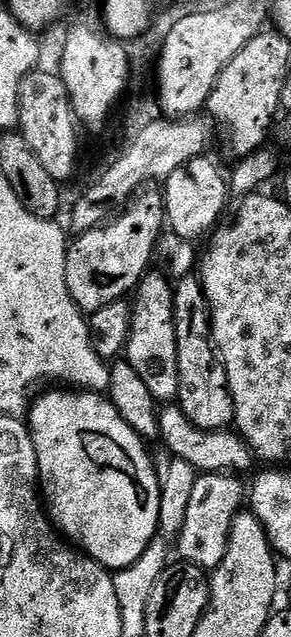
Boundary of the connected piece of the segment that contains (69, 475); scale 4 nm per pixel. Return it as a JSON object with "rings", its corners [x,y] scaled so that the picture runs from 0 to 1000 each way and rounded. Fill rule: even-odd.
{"rings":[[[223,609],[189,611],[203,612],[168,615],[141,623],[131,620],[124,628],[110,633],[110,639],[93,653],[107,689],[117,692],[120,708],[127,710],[141,776],[155,783],[155,794],[168,802],[168,812],[179,821],[186,821],[186,824],[199,827],[282,868],[296,870],[302,876],[323,876],[344,889],[364,889],[368,893],[385,898],[436,895],[460,887],[464,882],[485,879],[488,870],[515,860],[522,851],[529,851],[540,840],[550,837],[564,765],[553,763],[543,769],[533,769],[533,752],[550,749],[553,744],[519,744],[519,732],[505,732],[505,719],[491,719],[491,705],[509,702],[502,689],[426,659],[423,651],[412,648],[388,628],[337,614],[234,612]]]}

